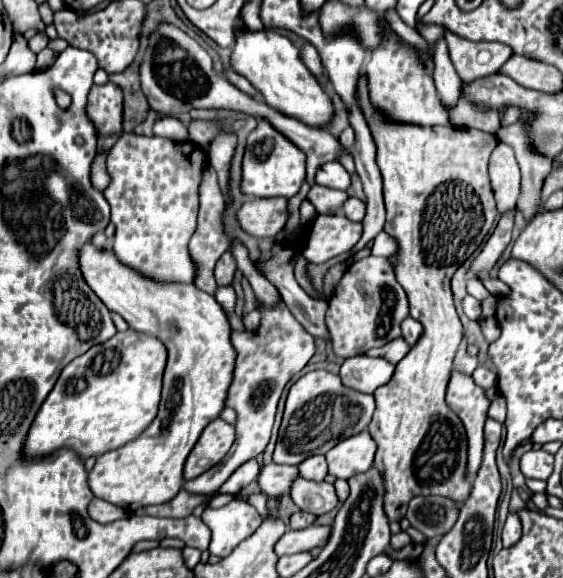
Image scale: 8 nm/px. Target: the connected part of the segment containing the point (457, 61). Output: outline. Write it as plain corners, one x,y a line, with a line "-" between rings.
418,20
418,32
428,42
430,42
430,38
434,38
434,32
442,32
442,36
448,40
450,60
452,60
458,76
464,82
472,82
480,76
488,76
488,74
498,72
498,68
512,54
512,50
506,44
470,42
470,40
458,38
454,32
442,28
442,26
424,24
422,20

